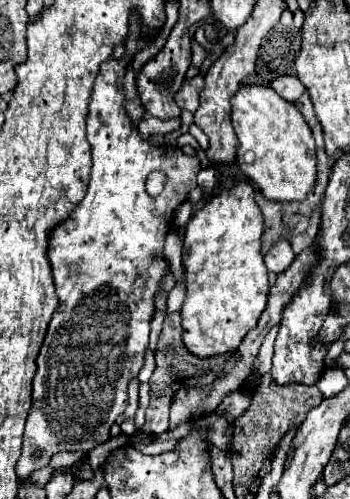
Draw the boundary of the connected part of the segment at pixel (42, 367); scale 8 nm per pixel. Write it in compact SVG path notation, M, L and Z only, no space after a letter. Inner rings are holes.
M137 18L131 20L131 34L127 38L127 52L123 58L111 58L107 60L105 64L101 64L101 72L95 80L95 86L93 86L93 96L91 96L91 104L89 104L89 114L87 114L87 140L91 144L91 154L93 154L93 168L91 168L91 180L89 180L89 188L87 188L87 194L83 198L83 202L73 210L73 214L61 222L49 236L49 262L51 262L51 268L53 268L53 278L55 278L55 288L57 288L57 296L59 296L59 306L51 318L51 324L47 328L47 336L43 340L43 346L41 346L41 352L37 356L37 374L33 378L33 404L31 404L31 410L29 410L29 416L27 416L27 426L25 426L25 436L23 436L23 452L21 452L21 458L17 462L17 476L19 478L29 478L31 472L43 468L49 464L49 458L55 454L55 452L83 452L83 454L89 454L89 450L93 450L97 444L103 444L109 440L109 430L111 426L115 424L117 416L125 412L127 408L127 386L133 378L137 378L139 370L143 368L145 364L145 350L149 346L149 324L153 320L153 312L155 312L155 294L161 290L161 282L167 274L167 262L165 262L165 254L163 254L163 246L165 246L165 236L169 234L169 228L171 228L171 220L173 220L173 210L177 210L185 200L187 200L187 194L191 192L191 188L195 188L195 180L197 180L197 172L199 172L199 158L197 156L187 156L183 154L179 148L163 148L163 146L153 146L149 142L145 142L137 128L131 126L125 110L123 110L123 102L125 102L125 94L123 94L123 84L121 84L121 78L125 74L125 66L129 62L129 58L137 52L139 48L139 38L141 36L141 28L137 24ZM153 170L161 170L165 172L167 176L167 182L165 182L165 188L159 196L149 196L145 192L145 180L147 176L153 172ZM35 450L41 450L45 452L41 458L33 458L31 452Z

